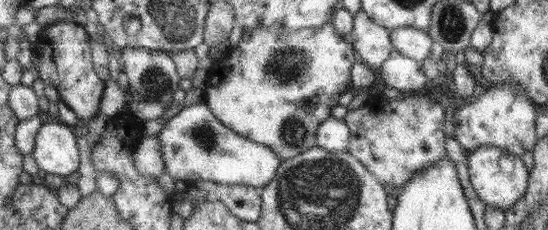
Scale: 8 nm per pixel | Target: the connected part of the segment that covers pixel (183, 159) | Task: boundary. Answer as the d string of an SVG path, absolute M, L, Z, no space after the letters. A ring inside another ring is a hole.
M204 101L184 107L166 120L165 127L157 133L157 138L166 161L165 172L175 180L242 184L259 189L274 179L282 163L269 147L250 141L226 127Z

